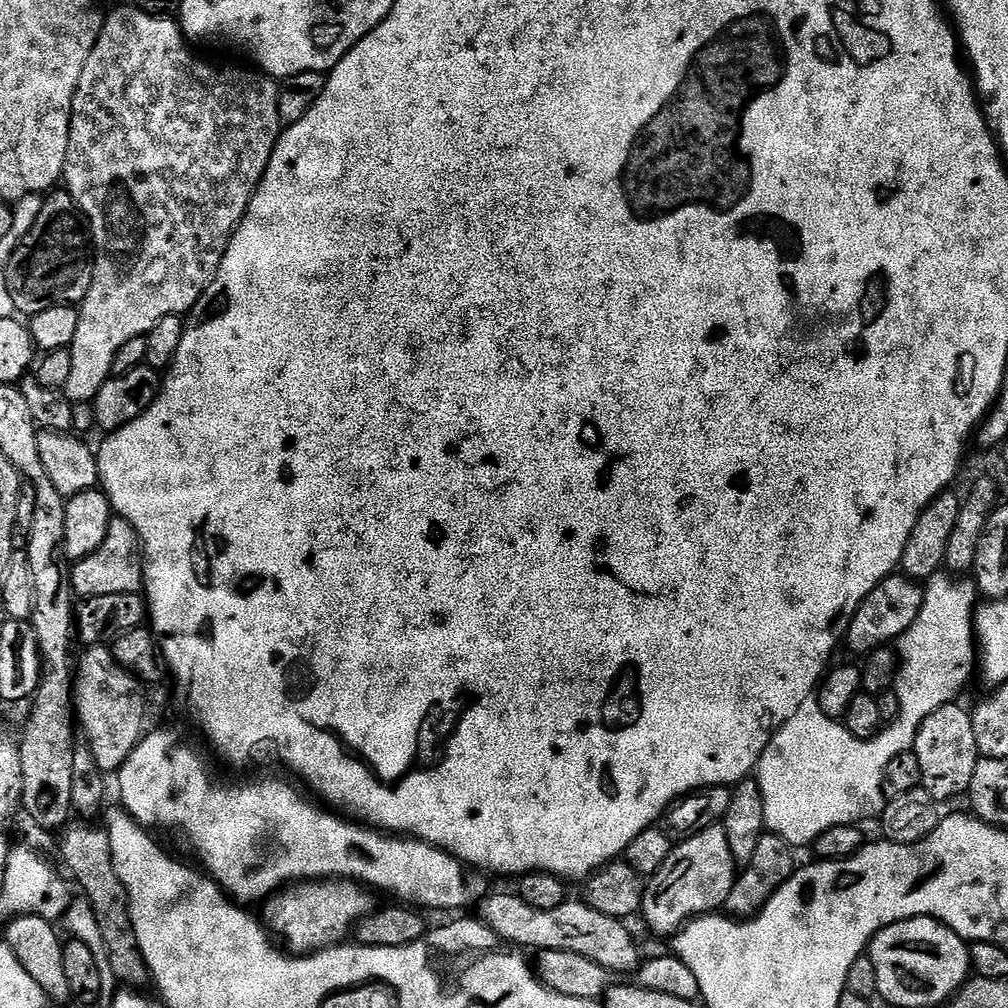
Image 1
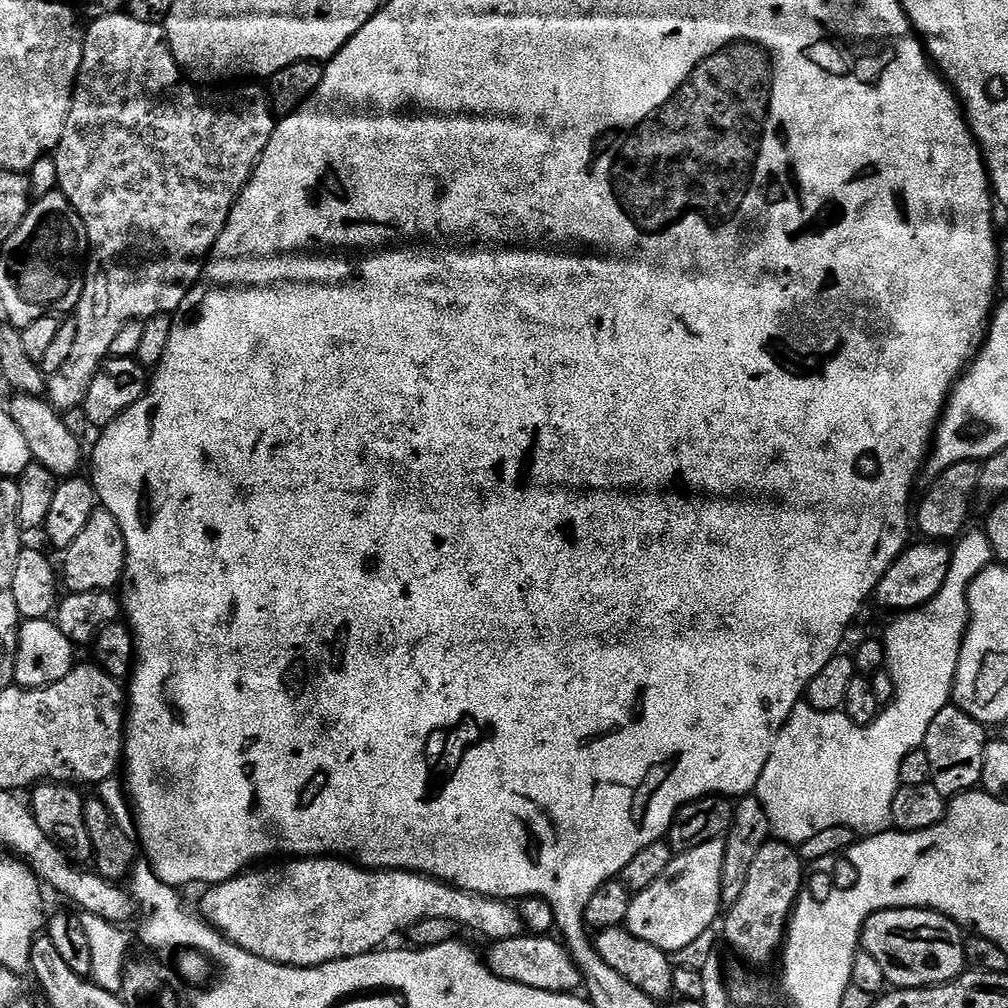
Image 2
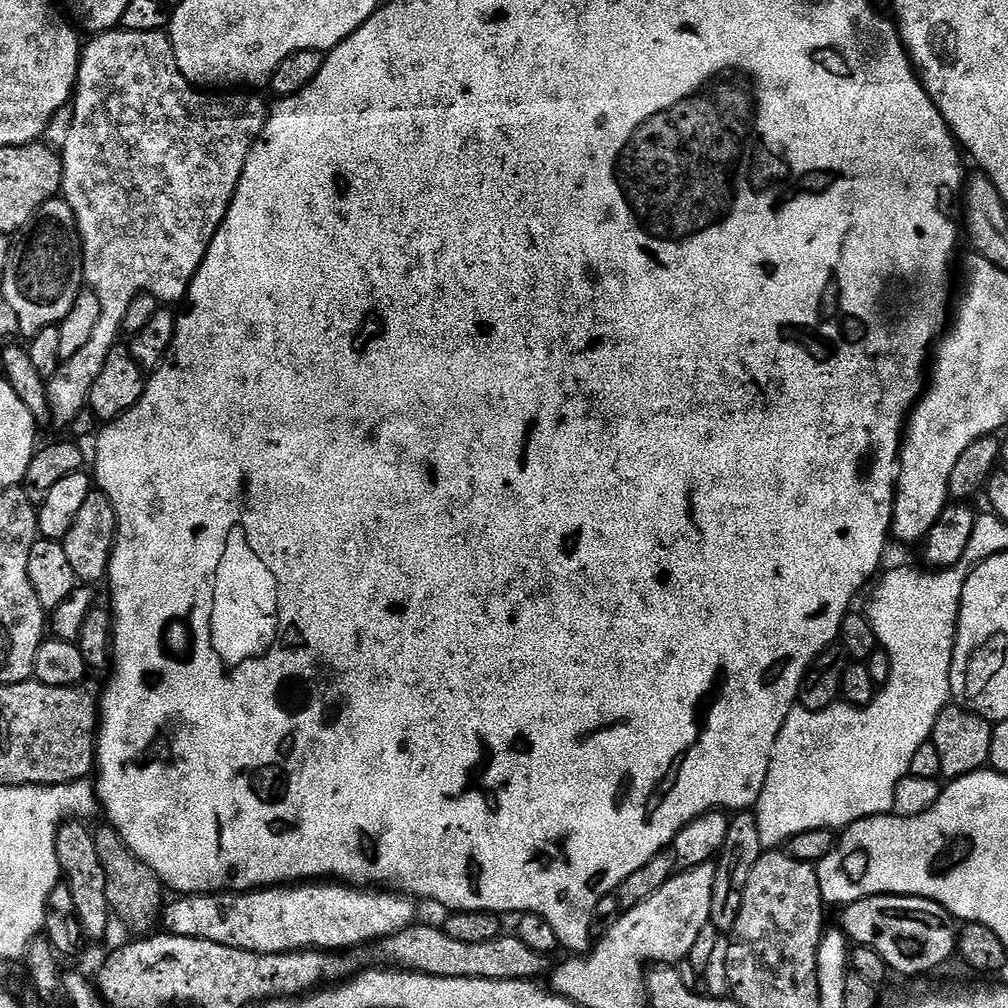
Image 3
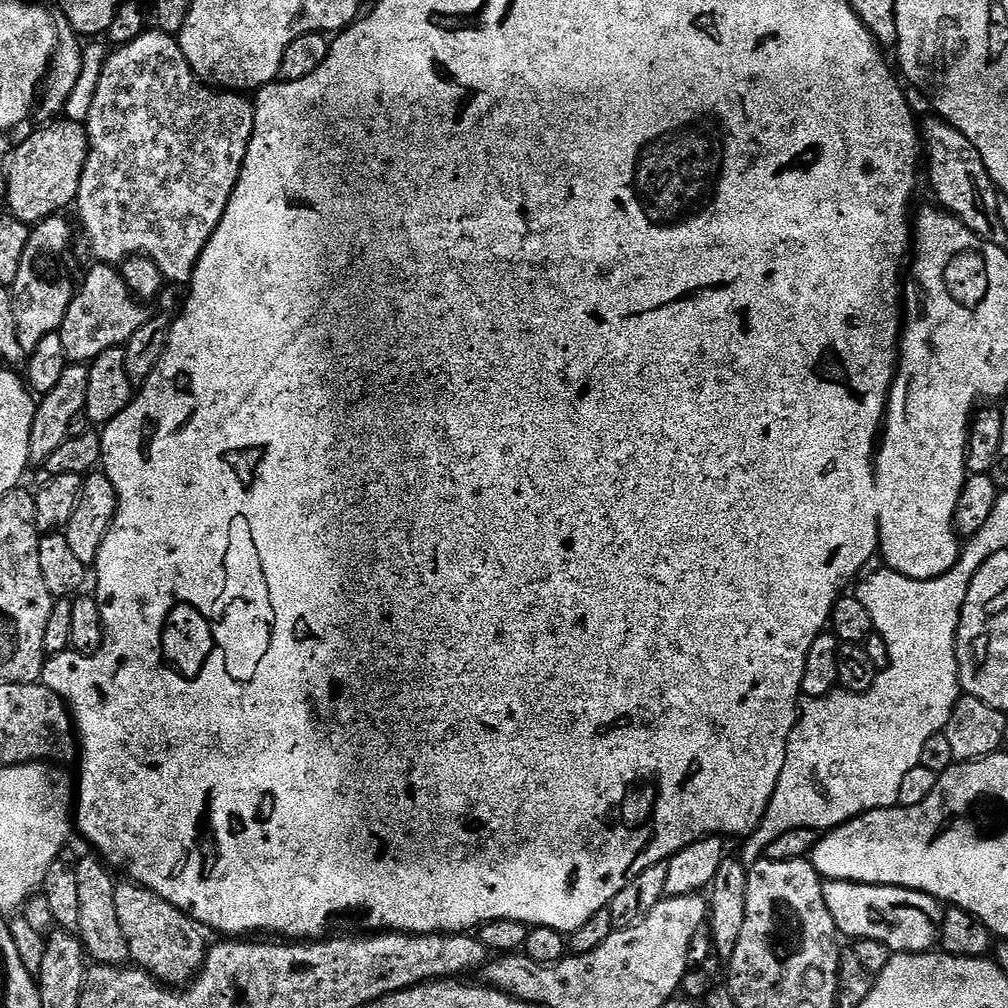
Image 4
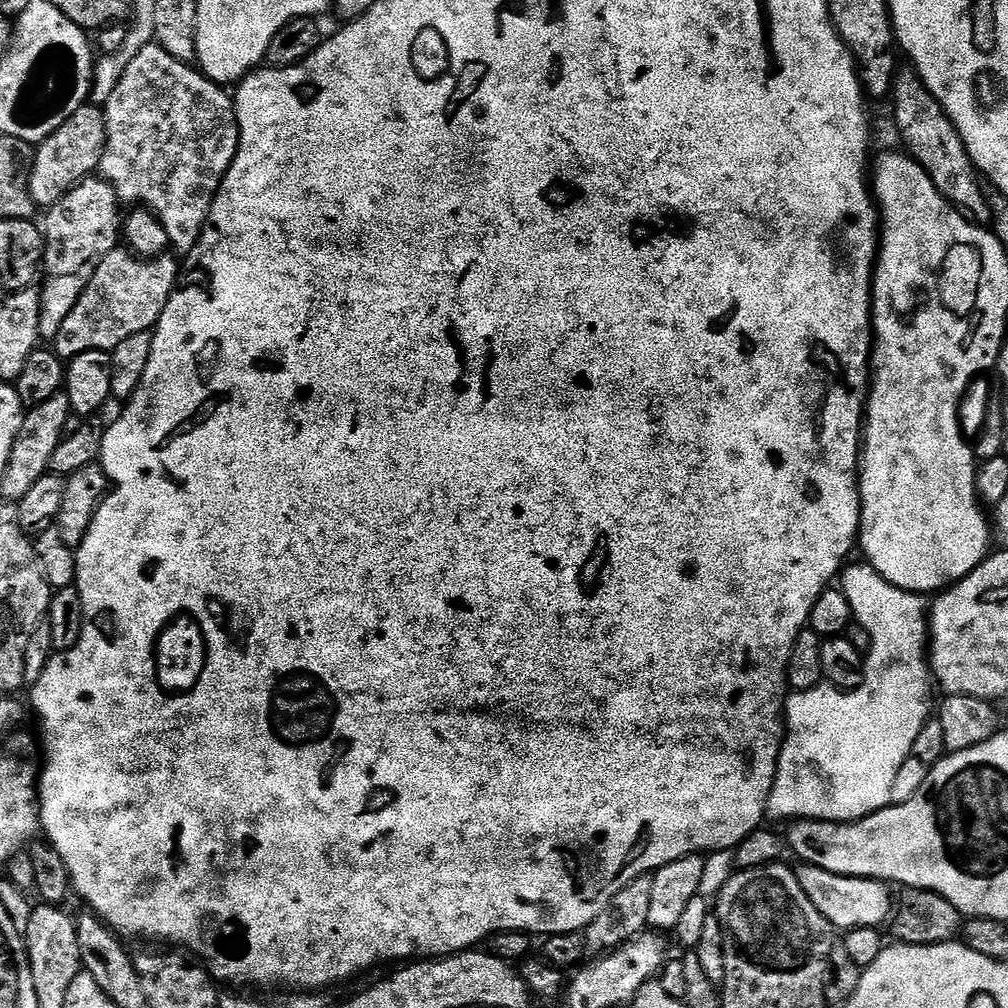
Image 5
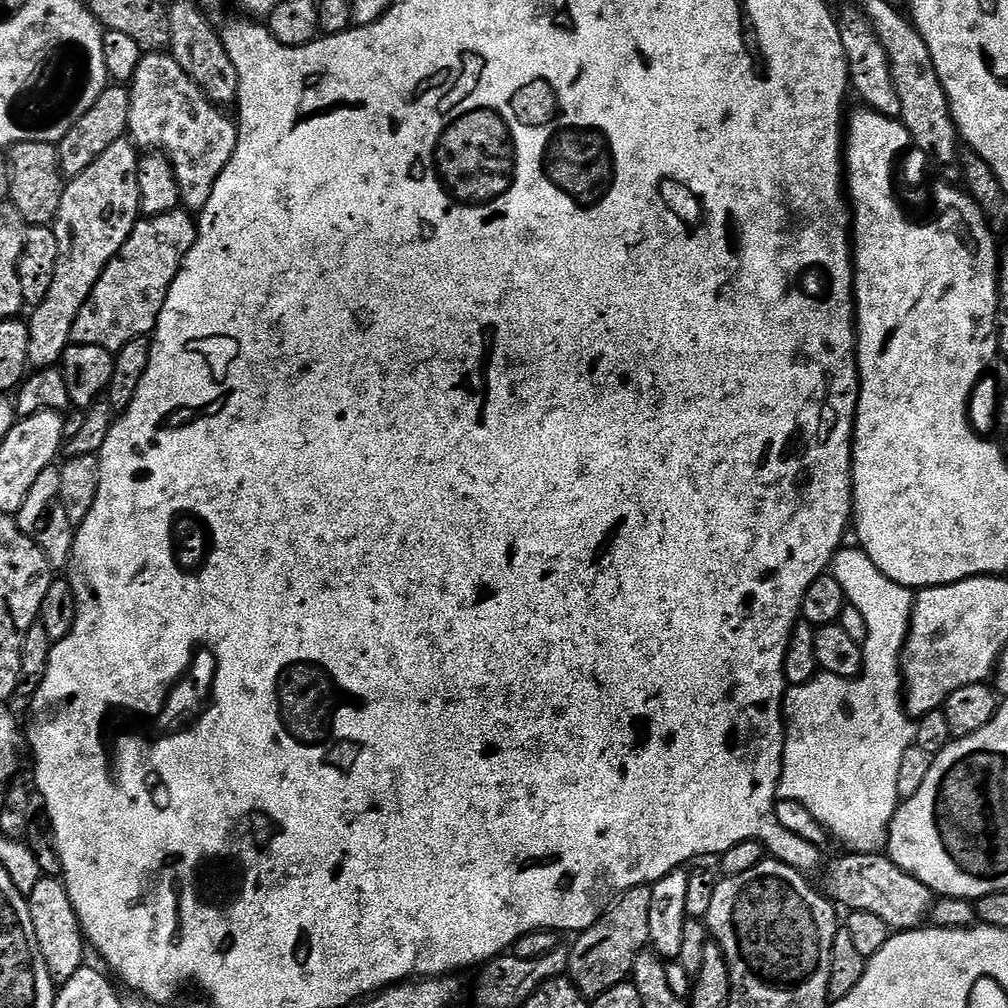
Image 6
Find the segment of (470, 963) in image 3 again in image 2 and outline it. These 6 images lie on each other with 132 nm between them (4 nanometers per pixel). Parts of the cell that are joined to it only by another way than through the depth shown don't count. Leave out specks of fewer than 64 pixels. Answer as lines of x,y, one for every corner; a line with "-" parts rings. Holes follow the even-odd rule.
521,934
514,938
497,940
486,952
486,963
490,971
506,982
514,982
518,986
530,986
534,990
547,992
563,992
572,994
581,987
580,971
574,962
572,953
564,947
559,939
551,935
534,936

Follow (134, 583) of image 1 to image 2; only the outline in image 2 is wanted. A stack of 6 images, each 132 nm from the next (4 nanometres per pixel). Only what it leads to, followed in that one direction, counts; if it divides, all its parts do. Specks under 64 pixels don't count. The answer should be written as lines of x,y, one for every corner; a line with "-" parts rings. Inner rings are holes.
103,506
97,507
96,512
90,516
90,522
74,542
74,546
63,549
62,556
62,584
68,592
113,591
123,581
128,557
126,538
122,534
122,526
118,526
118,518
114,518
114,514
110,514
110,510

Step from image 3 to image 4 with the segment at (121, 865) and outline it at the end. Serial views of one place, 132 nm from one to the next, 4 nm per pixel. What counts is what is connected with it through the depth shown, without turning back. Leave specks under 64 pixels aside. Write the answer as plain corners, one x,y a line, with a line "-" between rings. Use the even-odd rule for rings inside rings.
135,882
117,883
114,910
118,910
118,926
122,944
132,955
131,963
144,969
165,986
184,986
200,975
206,955
205,933
192,917
178,910
164,898
158,898
149,888

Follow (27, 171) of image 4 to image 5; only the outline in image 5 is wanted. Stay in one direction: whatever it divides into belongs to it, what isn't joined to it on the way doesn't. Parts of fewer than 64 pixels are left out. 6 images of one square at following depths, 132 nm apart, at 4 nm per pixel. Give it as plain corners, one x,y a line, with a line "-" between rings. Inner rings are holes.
85,102
81,108
74,110
62,126
52,136
38,145
34,152
32,178
28,183
37,205
51,206
56,204
67,192
74,190
92,172
104,163
104,152
108,149
108,122
104,117
103,107

